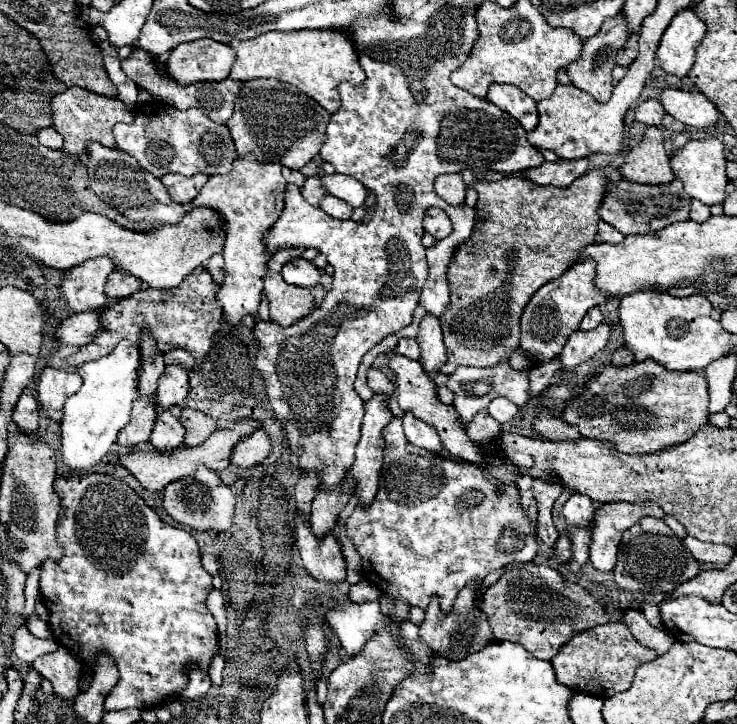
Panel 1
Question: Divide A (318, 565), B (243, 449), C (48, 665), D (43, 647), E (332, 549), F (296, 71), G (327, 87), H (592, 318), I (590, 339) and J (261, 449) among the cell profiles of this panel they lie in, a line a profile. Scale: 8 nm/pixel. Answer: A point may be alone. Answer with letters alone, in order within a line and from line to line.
A E
B J
C
D
F G
H
I

